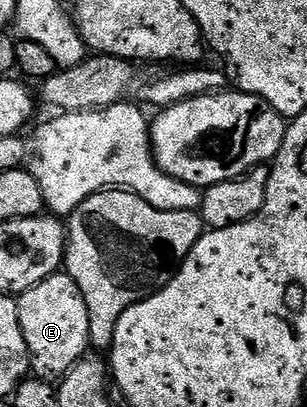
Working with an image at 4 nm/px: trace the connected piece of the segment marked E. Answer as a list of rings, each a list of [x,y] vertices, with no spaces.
[[[56,274],[18,293],[17,299],[21,310],[21,330],[25,334],[25,346],[29,346],[34,375],[48,382],[62,380],[91,348],[89,310],[85,310],[85,298],[81,298],[77,282],[73,282],[69,275]]]

